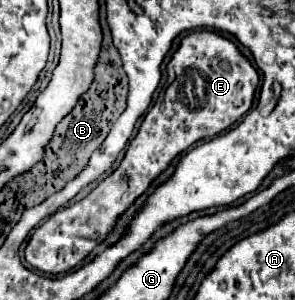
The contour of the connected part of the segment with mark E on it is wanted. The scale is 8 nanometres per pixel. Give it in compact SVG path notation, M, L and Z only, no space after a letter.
M196 31L184 37L166 69L166 89L146 113L118 169L102 179L82 201L58 209L34 229L26 247L26 261L34 269L52 275L74 269L94 251L98 243L106 239L106 235L116 227L118 217L142 193L146 193L150 183L166 171L176 155L200 139L214 137L230 129L252 107L258 73L250 61L240 55L236 45L218 33Z

